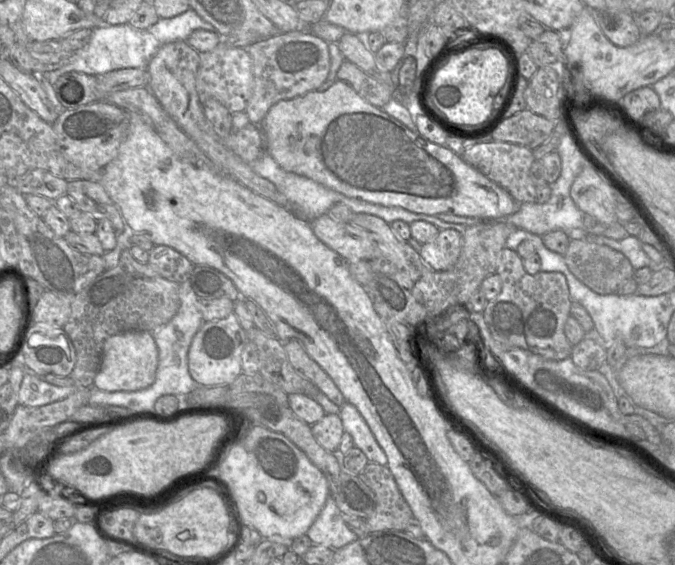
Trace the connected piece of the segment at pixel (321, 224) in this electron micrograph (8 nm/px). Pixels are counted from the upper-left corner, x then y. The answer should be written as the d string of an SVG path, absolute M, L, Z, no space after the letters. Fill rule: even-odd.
M324 214L310 222L315 236L346 261L370 261L374 257L374 238L365 229L335 221Z

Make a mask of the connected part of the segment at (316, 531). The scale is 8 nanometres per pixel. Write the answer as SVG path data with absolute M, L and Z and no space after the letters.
M331 494L306 534L314 545L332 549L339 549L358 539L358 536L347 526L344 513Z

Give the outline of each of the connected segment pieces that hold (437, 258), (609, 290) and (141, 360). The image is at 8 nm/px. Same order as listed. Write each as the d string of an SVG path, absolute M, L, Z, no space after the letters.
M440 230L431 241L422 245L419 255L435 271L446 271L457 262L462 249L462 234L456 230Z
M572 236L564 258L571 273L598 294L615 294L622 283L633 277L635 271L623 253L609 246L591 242L586 236Z
M125 331L108 337L93 386L103 391L137 391L149 387L156 378L158 348L149 331Z

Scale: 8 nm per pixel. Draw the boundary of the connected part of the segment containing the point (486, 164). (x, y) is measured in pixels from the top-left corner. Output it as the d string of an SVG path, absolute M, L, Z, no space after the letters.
M489 141L465 149L461 158L488 179L505 189L518 203L535 203L536 186L529 172L536 160L531 149L507 142Z

